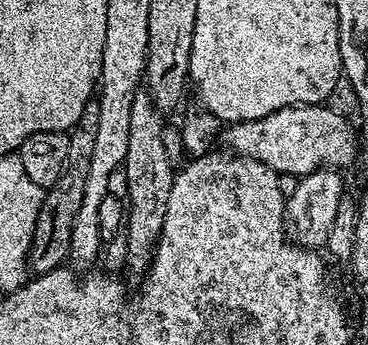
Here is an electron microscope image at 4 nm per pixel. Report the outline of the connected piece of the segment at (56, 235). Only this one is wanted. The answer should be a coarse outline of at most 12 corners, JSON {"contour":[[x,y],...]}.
{"contour":[[100,104],[69,134],[61,175],[46,189],[29,262],[60,267],[89,175]]}

